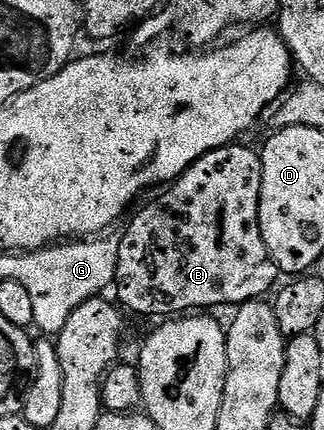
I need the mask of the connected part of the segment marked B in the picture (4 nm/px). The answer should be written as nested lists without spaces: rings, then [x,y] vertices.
[[[233,143],[224,145],[221,149],[210,151],[202,155],[186,172],[176,178],[163,190],[164,193],[157,201],[152,201],[132,222],[128,225],[124,237],[119,238],[118,267],[116,268],[116,279],[114,282],[114,293],[117,293],[119,304],[129,314],[141,313],[144,317],[160,317],[156,319],[168,319],[173,315],[184,315],[189,311],[212,311],[215,305],[232,305],[239,307],[245,301],[254,301],[263,298],[264,293],[273,292],[272,284],[278,278],[278,270],[272,261],[271,255],[266,251],[266,243],[262,239],[260,230],[260,192],[262,191],[262,163],[260,153],[257,150],[247,149],[244,143]]]

